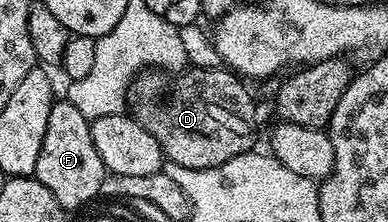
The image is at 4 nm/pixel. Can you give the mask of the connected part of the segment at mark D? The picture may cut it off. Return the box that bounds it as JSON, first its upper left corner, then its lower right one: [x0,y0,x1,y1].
[128,66,254,169]

